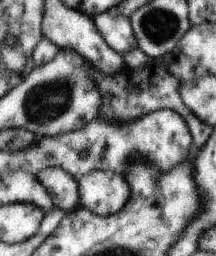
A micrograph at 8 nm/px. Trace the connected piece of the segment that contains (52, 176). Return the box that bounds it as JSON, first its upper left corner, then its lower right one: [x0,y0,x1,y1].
[37,167,81,213]

